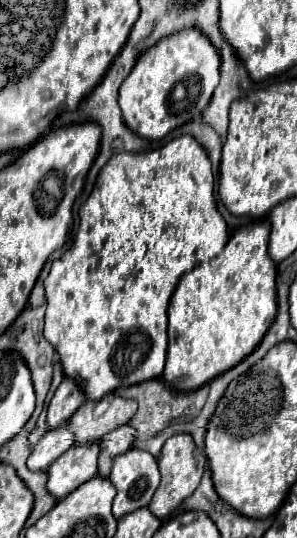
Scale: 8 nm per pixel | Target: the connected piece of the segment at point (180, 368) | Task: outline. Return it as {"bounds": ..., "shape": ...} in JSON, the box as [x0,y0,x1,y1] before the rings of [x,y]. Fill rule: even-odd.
{"bounds":[162,221,276,391],"shape":[[[268,221],[234,231],[222,253],[188,271],[168,307],[168,357],[162,381],[174,391],[210,383],[250,355],[276,319],[276,263],[268,257]]]}

